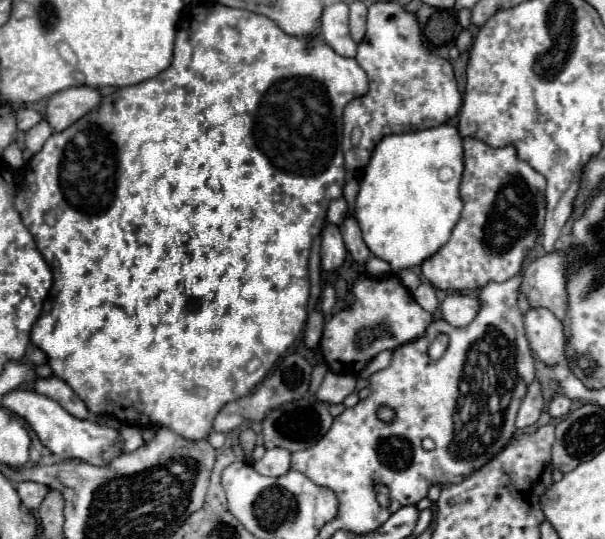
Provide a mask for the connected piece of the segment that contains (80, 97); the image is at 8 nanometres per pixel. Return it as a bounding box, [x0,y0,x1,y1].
[46,87,102,131]

